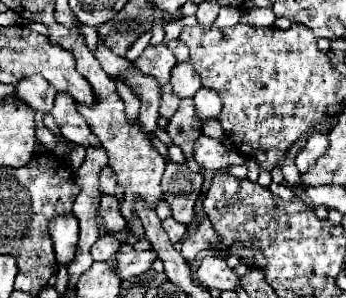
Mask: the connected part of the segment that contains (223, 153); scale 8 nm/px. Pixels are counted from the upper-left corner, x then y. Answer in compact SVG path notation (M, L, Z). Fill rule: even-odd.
M201 134L201 136L195 140L193 150L195 150L193 158L195 158L197 164L199 164L203 170L207 170L207 172L211 172L211 170L217 172L217 170L227 168L227 166L231 166L231 164L243 164L243 162L245 162L245 158L243 158L241 152L237 152L237 150L227 150L221 142L217 142L217 140L213 140L213 138L205 136L205 134Z

